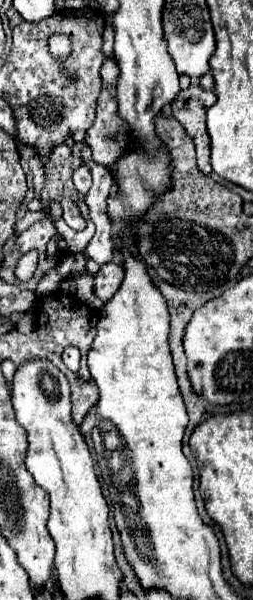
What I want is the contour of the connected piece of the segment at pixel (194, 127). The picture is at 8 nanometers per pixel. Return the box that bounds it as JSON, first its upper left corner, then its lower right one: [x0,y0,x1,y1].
[171,83,217,175]

